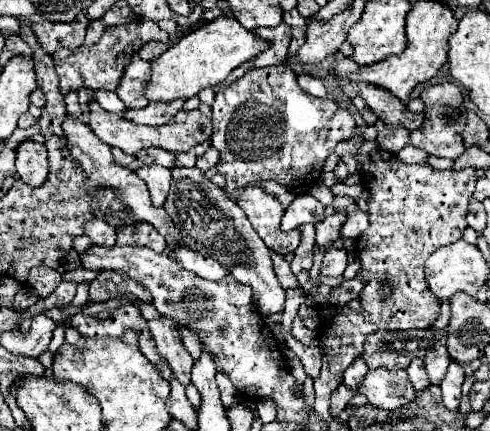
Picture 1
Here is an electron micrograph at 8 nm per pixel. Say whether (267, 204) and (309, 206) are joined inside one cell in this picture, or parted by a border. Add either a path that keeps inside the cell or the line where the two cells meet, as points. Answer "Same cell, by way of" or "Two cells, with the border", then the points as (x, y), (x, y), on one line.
Two cells, with the border (285, 210), (284, 216), (282, 217), (280, 229), (285, 232), (292, 232), (293, 230), (299, 229)

